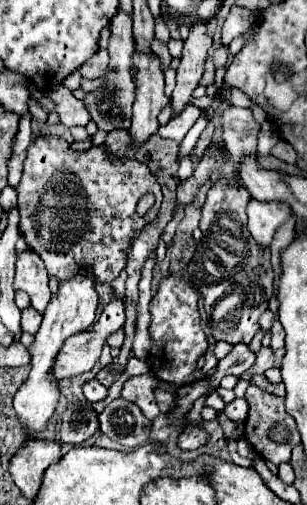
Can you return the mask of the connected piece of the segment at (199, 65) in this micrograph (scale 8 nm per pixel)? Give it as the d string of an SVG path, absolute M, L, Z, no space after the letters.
M196 23L194 27L190 27L190 35L184 41L180 67L176 69L176 87L170 97L172 117L176 117L190 103L192 91L202 79L210 45L212 39L206 35L206 23Z

